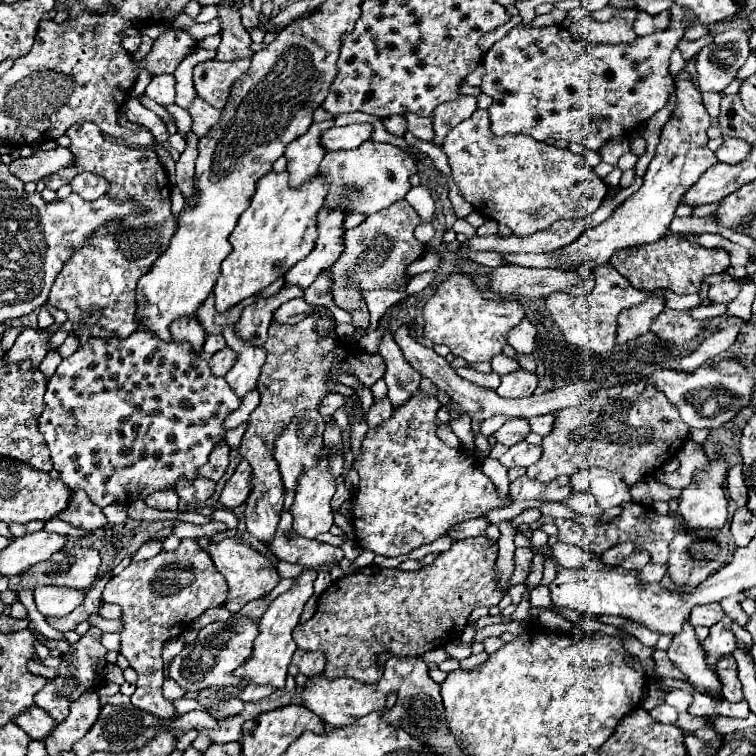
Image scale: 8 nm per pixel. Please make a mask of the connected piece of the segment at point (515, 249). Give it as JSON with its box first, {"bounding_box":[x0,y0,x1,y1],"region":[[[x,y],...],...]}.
{"bounding_box":[469,219,587,253],"region":[[[587,219],[555,221],[551,227],[533,233],[529,237],[503,237],[503,235],[475,235],[469,239],[469,247],[475,251],[497,251],[497,253],[553,253],[573,243],[585,229]]]}

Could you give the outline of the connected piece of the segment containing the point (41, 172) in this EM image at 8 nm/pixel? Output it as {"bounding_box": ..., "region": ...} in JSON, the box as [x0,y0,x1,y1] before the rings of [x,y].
{"bounding_box":[11,146,75,183],"region":[[[57,146],[53,150],[43,151],[41,147],[33,147],[31,157],[19,157],[11,163],[11,175],[27,183],[27,181],[39,181],[71,165],[75,165],[75,155],[71,153],[71,149]]]}

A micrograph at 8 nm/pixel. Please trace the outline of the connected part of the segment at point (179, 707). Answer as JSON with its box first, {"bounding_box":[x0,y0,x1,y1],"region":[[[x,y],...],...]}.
{"bounding_box":[173,699,201,715],"region":[[[177,699],[177,701],[173,701],[173,707],[175,707],[175,715],[183,715],[191,709],[201,709],[199,703],[195,703],[193,699]]]}

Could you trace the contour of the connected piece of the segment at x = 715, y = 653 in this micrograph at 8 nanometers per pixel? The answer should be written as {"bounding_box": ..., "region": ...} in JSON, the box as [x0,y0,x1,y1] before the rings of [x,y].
{"bounding_box":[703,613,737,667],"region":[[[725,613],[725,617],[711,627],[709,637],[703,641],[703,649],[707,651],[707,663],[711,667],[715,667],[715,659],[719,659],[719,655],[731,653],[735,649],[737,639],[735,639],[733,629],[731,629],[733,623],[735,621],[731,617],[727,617],[727,613]]]}

